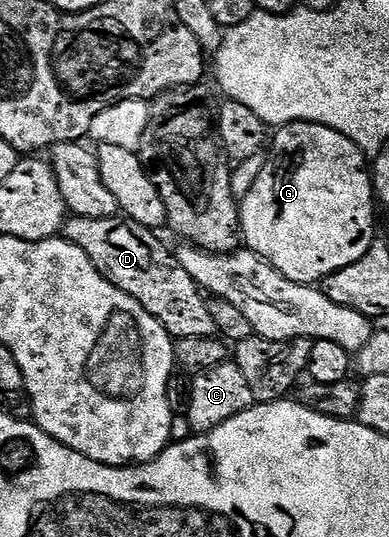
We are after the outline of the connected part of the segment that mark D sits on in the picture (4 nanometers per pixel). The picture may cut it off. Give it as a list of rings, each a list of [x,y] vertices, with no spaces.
[[[71,215],[63,225],[62,238],[67,239],[73,245],[77,245],[93,261],[93,265],[114,287],[121,289],[133,301],[137,301],[145,310],[159,322],[171,335],[172,340],[181,337],[209,337],[216,334],[213,325],[213,317],[207,308],[207,299],[201,288],[181,269],[178,258],[170,251],[156,232],[145,225],[137,225],[132,219],[116,217],[114,219],[102,219],[101,217],[81,217]]]

